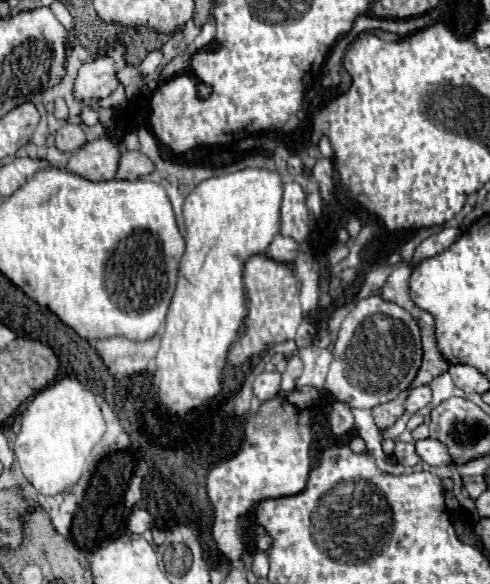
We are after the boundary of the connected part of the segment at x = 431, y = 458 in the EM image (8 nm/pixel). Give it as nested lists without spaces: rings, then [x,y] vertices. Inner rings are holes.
[[[436,439],[416,441],[414,447],[416,447],[418,457],[428,465],[448,465],[450,463],[450,455],[448,455],[446,447]]]

